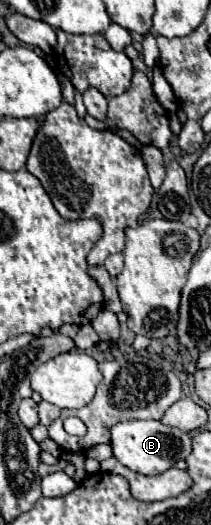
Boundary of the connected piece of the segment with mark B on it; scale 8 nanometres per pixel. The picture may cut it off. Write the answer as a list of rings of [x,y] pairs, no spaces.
[[[122,421],[112,427],[110,435],[112,435],[110,443],[112,443],[114,457],[128,469],[138,471],[142,475],[164,473],[166,469],[174,467],[178,459],[186,459],[192,451],[188,433],[176,427],[168,427],[160,421]]]

